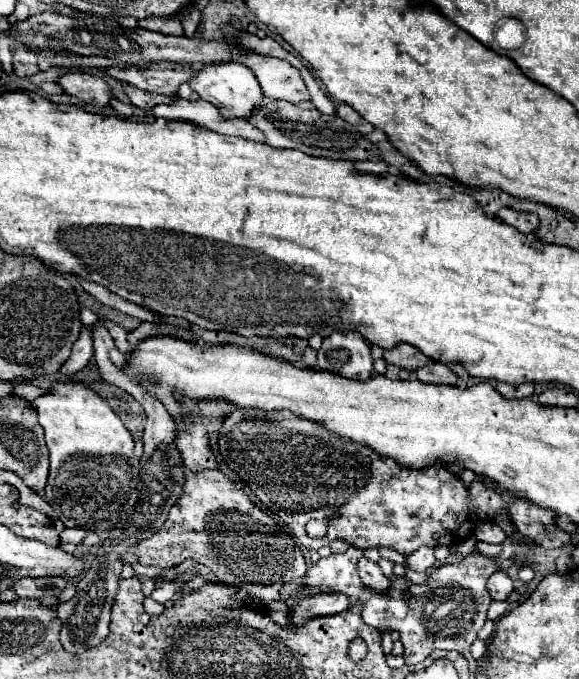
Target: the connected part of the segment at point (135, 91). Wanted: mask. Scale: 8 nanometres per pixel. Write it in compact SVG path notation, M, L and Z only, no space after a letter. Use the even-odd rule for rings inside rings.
M122 83L122 85L126 89L126 95L130 97L130 101L136 103L136 107L140 107L140 109L152 109L158 103L168 103L170 101L170 97L164 97L164 95L158 95L158 93L150 93L150 91L140 91L138 87L134 87L130 83Z

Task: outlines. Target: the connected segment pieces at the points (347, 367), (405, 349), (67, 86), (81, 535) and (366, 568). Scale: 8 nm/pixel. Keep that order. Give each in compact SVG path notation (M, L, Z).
M336 331L322 341L318 349L318 369L338 373L342 377L366 381L372 377L370 345L356 331Z
M400 343L400 345L384 351L384 361L412 371L412 369L418 369L420 365L426 365L430 361L430 357L420 353L420 349L416 349L414 345Z
M66 73L58 79L58 85L64 89L64 93L74 95L80 101L92 103L96 107L104 107L112 99L108 83L90 73Z
M64 528L59 537L62 543L71 542L78 545L86 537L86 531L81 528Z
M362 557L358 561L358 575L362 579L362 583L366 583L368 587L374 587L374 589L388 589L388 579L384 577L384 573L380 571L378 563L374 561L368 561L366 557Z

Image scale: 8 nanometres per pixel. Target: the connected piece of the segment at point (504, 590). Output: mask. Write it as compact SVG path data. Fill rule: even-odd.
M498 569L496 573L492 573L492 577L488 577L486 589L492 599L506 599L512 593L514 585L512 585L512 579L502 569Z

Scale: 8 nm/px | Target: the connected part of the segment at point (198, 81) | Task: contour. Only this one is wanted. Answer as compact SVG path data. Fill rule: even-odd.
M236 61L202 65L202 69L198 73L194 73L194 77L190 79L190 87L204 101L216 105L226 119L230 119L230 117L242 117L242 119L246 119L252 113L252 109L258 107L262 103L262 99L264 99L254 73L248 67L244 67L242 63L236 63Z

